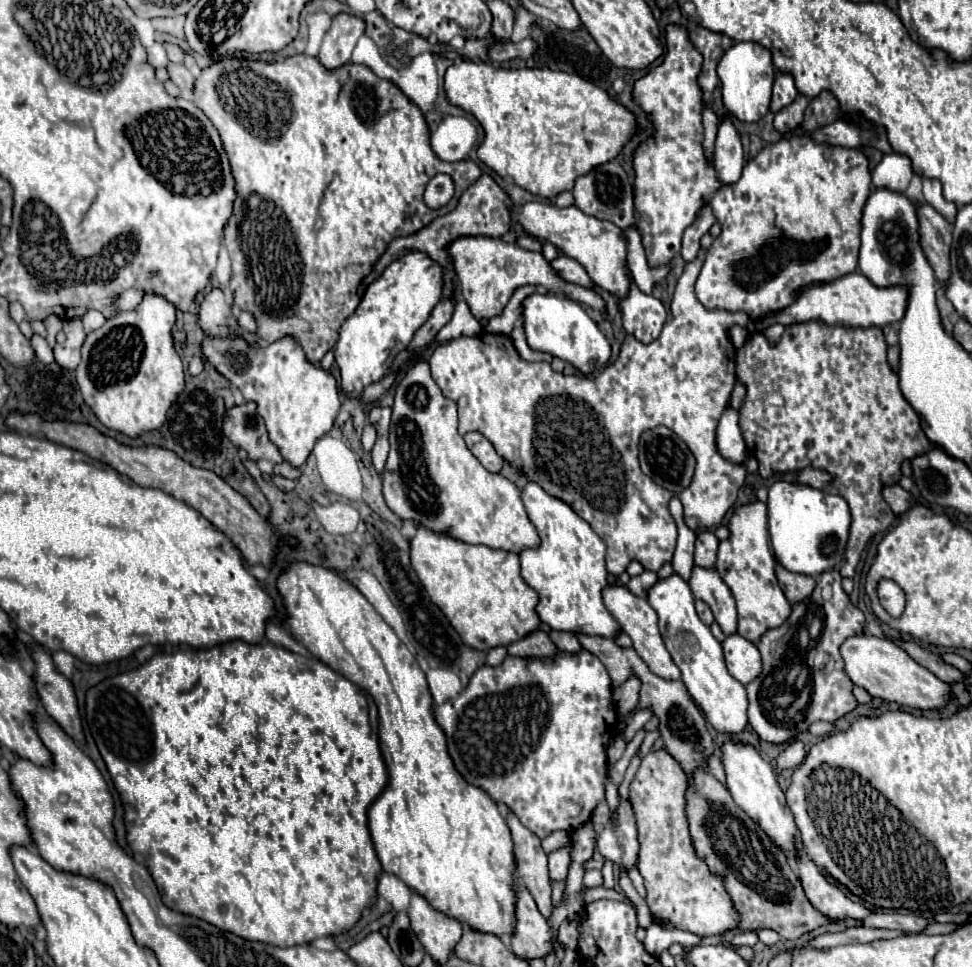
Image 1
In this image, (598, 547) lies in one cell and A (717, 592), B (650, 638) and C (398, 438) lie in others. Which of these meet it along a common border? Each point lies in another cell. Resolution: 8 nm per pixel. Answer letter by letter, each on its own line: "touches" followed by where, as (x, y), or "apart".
A: apart
B: touches (607, 608)
C: touches (531, 522)

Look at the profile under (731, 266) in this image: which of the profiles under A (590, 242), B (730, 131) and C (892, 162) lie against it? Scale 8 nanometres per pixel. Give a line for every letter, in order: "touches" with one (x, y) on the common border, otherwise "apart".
A: apart
B: touches (737, 177)
C: touches (871, 180)

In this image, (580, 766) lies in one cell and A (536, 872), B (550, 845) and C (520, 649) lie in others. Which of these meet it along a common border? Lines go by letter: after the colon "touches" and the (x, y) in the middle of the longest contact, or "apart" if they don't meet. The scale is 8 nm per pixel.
A: touches (523, 824)
B: touches (555, 831)
C: touches (532, 655)

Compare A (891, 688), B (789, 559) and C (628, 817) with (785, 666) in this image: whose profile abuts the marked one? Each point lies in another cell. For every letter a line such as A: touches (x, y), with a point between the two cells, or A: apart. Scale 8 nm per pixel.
A: touches (843, 659)
B: touches (826, 570)
C: apart

